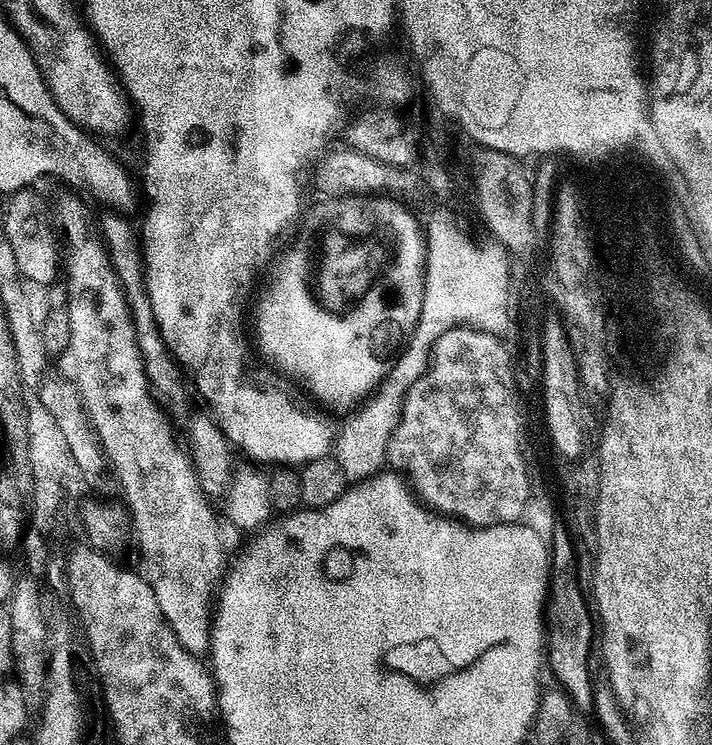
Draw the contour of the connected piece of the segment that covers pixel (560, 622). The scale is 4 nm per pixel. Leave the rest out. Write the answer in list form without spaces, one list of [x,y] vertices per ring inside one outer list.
[[[571,571],[560,572],[551,577],[550,588],[553,593],[560,592],[560,596],[553,595],[546,608],[546,664],[552,667],[552,672],[556,675],[559,687],[565,696],[572,701],[577,709],[593,707],[594,686],[592,686],[592,676],[588,673],[588,651],[594,644],[594,616],[590,611],[590,604],[586,599],[585,593],[579,588],[579,582]]]

